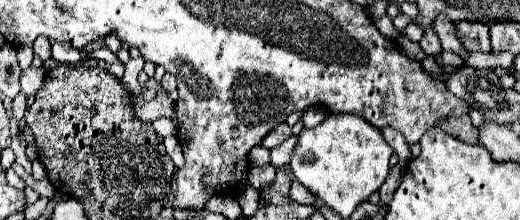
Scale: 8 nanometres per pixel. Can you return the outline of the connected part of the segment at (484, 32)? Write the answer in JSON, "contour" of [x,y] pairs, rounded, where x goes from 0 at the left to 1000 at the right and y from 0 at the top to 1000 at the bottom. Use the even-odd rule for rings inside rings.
{"contour":[[[885,91],[885,100],[873,100],[873,118],[877,118],[877,155],[881,155],[888,209],[900,236],[938,245],[946,227],[942,218],[942,155],[938,155],[938,118],[935,109]]]}

